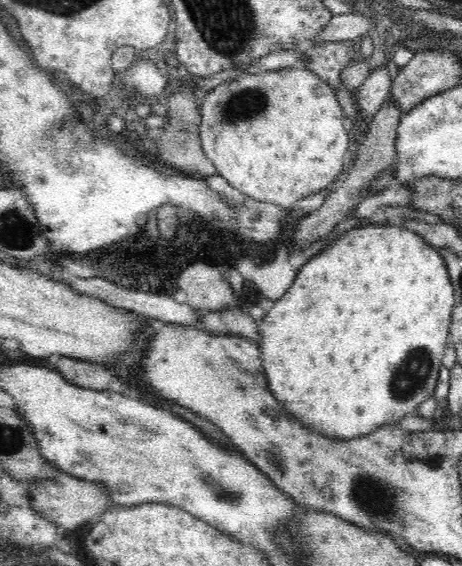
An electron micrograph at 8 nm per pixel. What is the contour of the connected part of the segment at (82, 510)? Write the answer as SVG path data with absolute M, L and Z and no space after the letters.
M61 473L48 480L34 480L29 488L31 504L36 511L46 515L56 526L62 526L65 530L74 530L89 525L90 518L100 514L113 506L109 490L104 483L96 481L84 481L68 473Z

